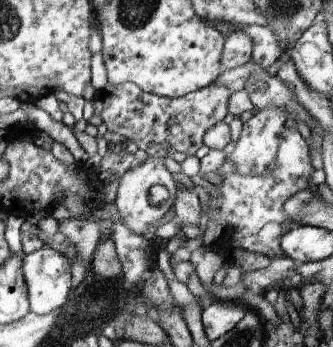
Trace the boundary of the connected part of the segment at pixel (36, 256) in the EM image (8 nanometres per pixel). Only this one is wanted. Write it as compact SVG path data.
M44 246L23 258L30 310L43 316L61 308L71 292L71 264L61 252Z

